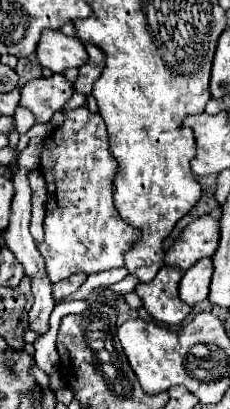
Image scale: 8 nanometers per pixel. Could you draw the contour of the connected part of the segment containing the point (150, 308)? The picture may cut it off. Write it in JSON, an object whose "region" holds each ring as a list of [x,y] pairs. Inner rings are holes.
{"region":[[[161,268],[157,276],[147,284],[137,284],[135,292],[143,302],[143,308],[159,322],[179,324],[191,312],[189,304],[179,300],[179,280],[183,272],[177,268]]]}

